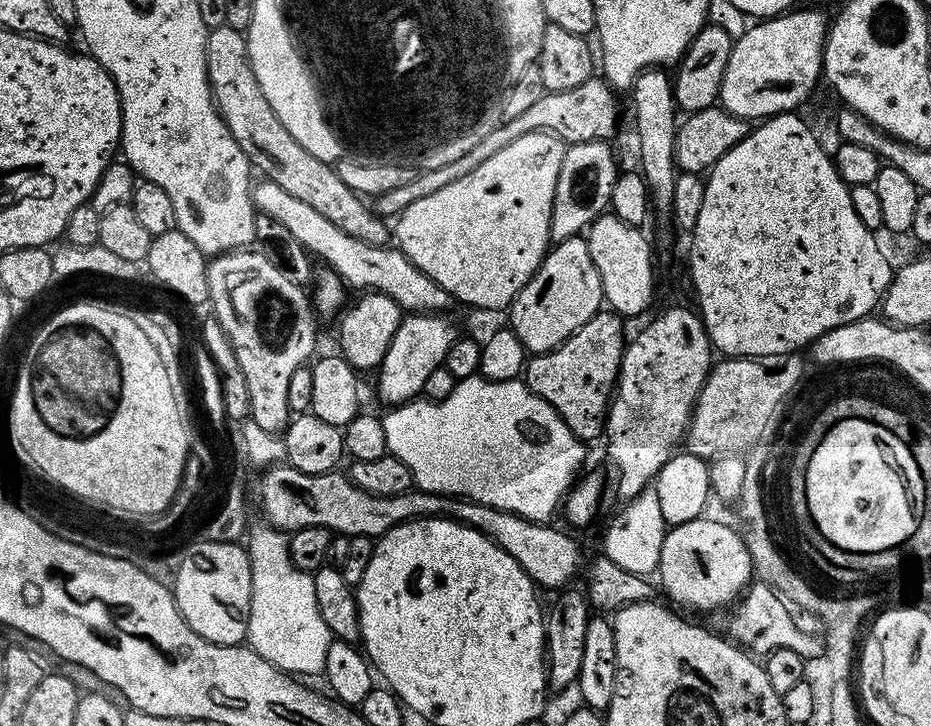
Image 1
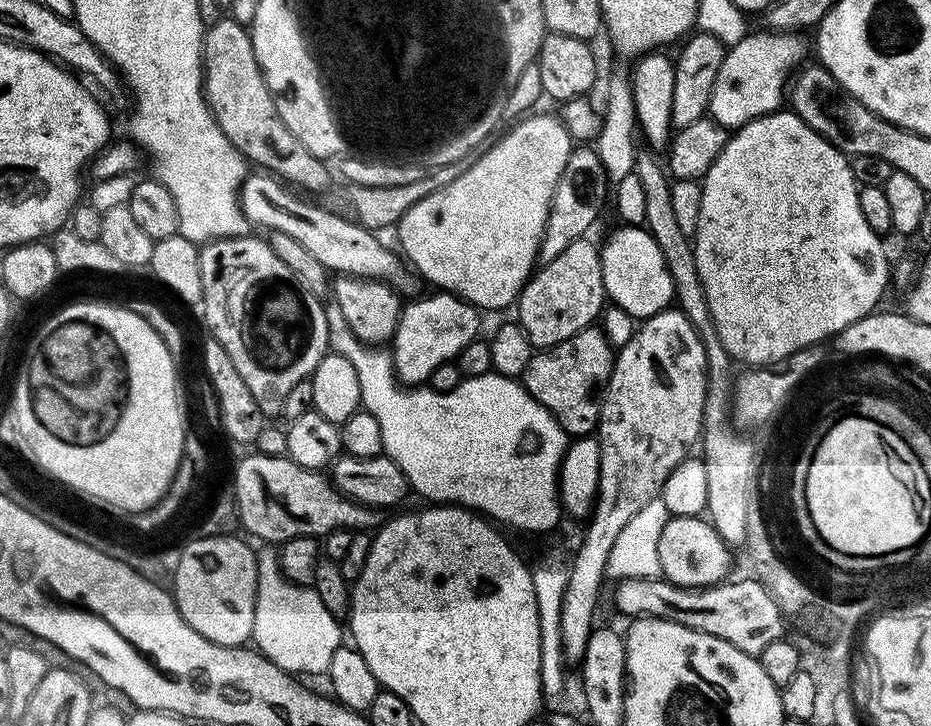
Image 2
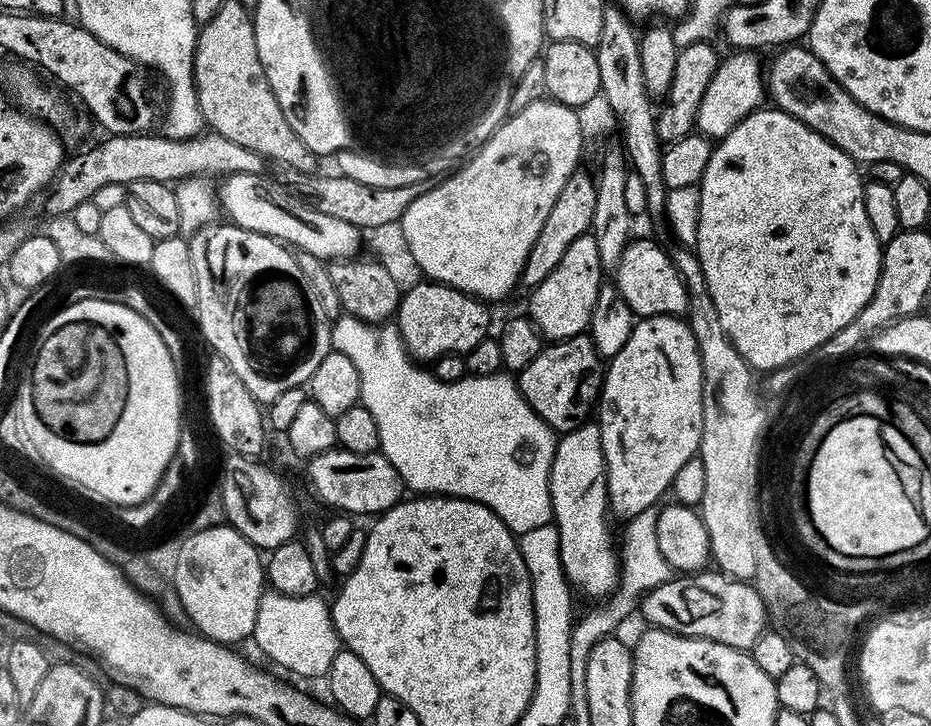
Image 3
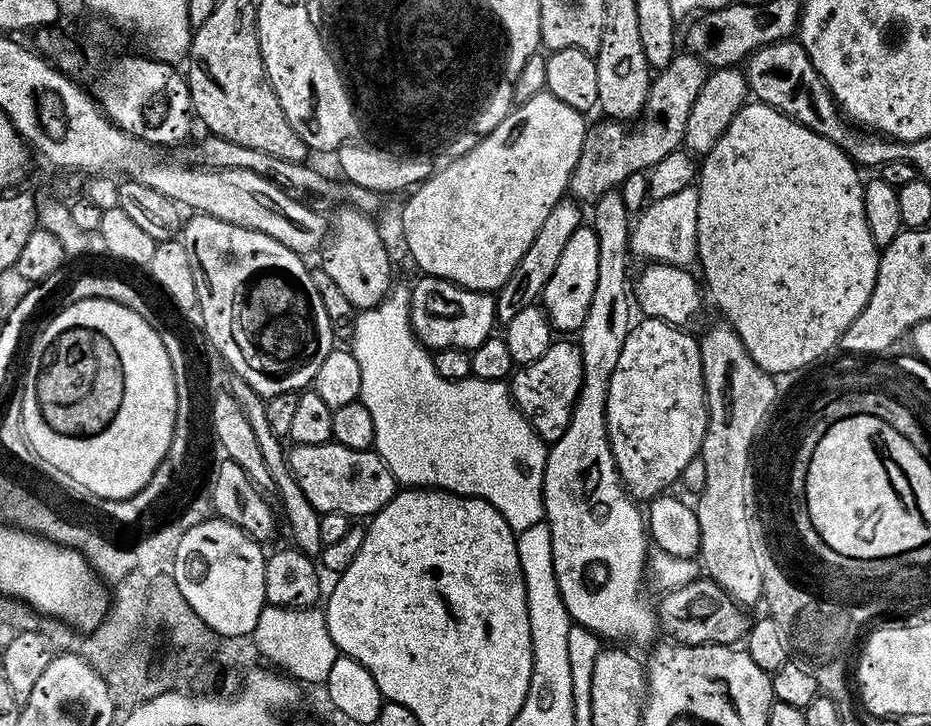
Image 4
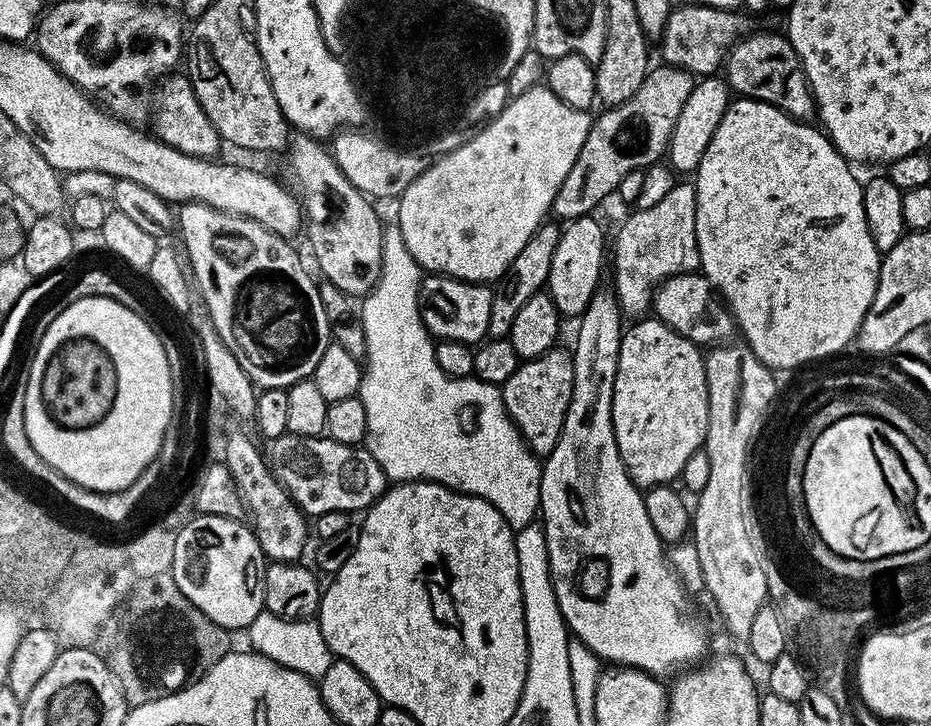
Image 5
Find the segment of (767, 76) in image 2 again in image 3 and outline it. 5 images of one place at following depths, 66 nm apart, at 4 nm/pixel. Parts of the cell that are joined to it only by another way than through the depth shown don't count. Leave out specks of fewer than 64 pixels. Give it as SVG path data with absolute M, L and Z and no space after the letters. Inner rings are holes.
M736 50L732 56L724 56L716 67L714 78L710 78L710 86L706 86L706 94L702 94L702 106L698 106L695 131L701 136L722 138L730 134L738 122L742 122L752 112L757 111L766 100L766 76L762 71L762 60L755 51Z

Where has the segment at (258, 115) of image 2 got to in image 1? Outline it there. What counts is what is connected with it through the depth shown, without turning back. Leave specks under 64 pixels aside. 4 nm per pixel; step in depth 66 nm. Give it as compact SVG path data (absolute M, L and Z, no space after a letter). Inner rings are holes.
M227 26L211 29L206 42L206 62L208 85L212 87L216 108L253 169L260 171L261 168L263 175L282 186L286 194L294 194L294 198L307 202L322 218L330 218L338 230L346 230L352 238L367 244L387 245L390 228L384 225L387 224L385 217L379 216L360 193L350 190L329 161L314 158L314 154L278 122L278 114L274 114L270 102L266 102L266 94L262 94L262 86L258 86L258 78L254 78L245 33Z

